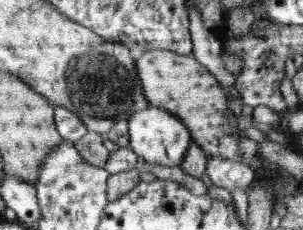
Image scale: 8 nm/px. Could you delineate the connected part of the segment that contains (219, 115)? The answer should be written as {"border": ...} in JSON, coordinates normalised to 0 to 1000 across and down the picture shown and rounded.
{"border":[[[502,213],[475,222],[449,265],[452,339],[475,383],[492,457],[528,465],[581,500],[627,570],[630,613],[660,630],[677,674],[739,683],[752,700],[795,704],[792,596],[752,522],[752,426],[713,335],[637,239],[611,243],[571,222]]]}

